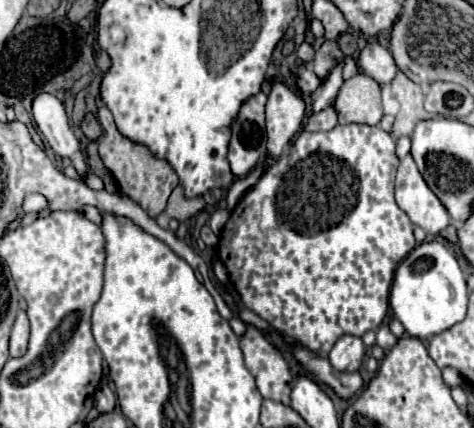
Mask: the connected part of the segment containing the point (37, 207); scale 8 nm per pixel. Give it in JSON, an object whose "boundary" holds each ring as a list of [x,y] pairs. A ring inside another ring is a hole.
{"boundary":[[[34,193],[34,195],[28,195],[28,197],[24,199],[24,205],[22,205],[22,211],[24,211],[24,213],[44,211],[44,209],[48,209],[48,199],[44,199],[44,195]]]}

